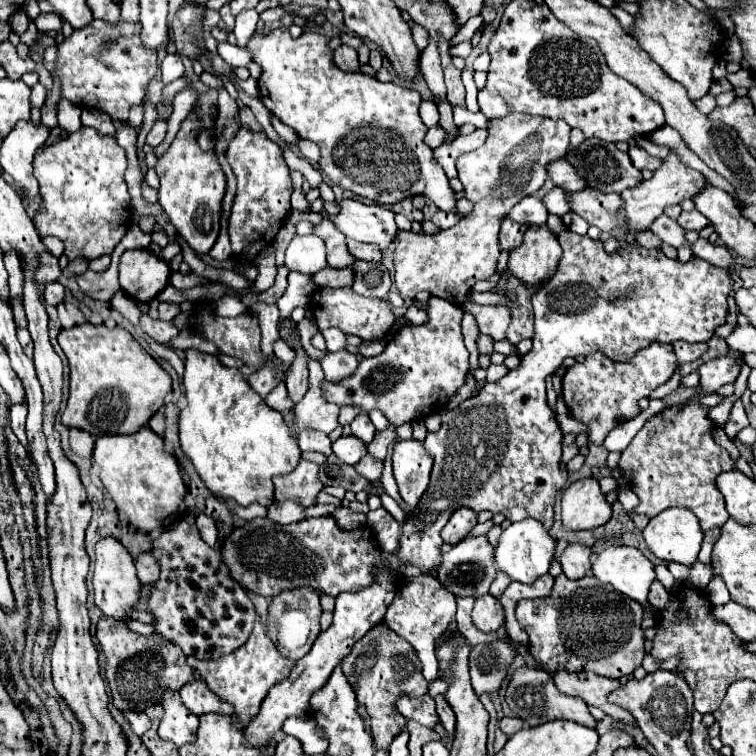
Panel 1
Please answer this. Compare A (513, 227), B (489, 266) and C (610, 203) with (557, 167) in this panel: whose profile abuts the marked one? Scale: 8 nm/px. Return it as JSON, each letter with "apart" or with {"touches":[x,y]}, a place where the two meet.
{"A":"apart","B":{"touches":[550,162]},"C":{"touches":[576,191]}}

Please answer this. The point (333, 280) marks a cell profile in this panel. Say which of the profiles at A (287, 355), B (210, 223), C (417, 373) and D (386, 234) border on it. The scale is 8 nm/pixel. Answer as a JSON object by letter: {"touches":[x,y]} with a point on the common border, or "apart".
{"A":"apart","B":"apart","C":"apart","D":"apart"}

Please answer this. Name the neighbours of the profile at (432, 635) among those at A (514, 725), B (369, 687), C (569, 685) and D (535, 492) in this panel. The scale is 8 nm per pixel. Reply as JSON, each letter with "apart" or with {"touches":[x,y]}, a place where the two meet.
{"A":"apart","B":{"touches":[411,646]},"C":"apart","D":{"touches":[393,598]}}

